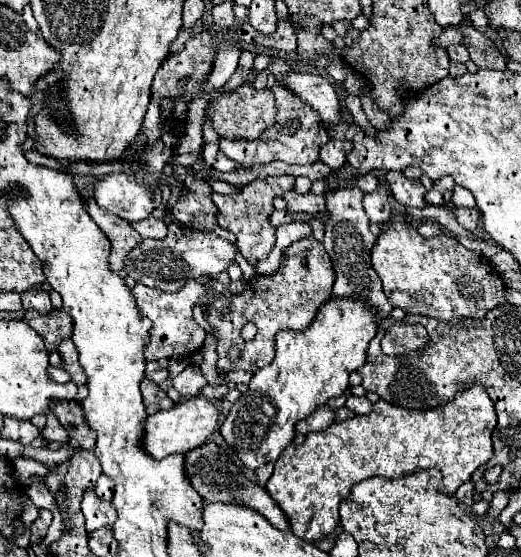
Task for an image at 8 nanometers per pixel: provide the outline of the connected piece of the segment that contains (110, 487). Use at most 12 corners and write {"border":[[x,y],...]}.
{"border":[[100,476],[96,494],[100,500],[110,500],[114,484],[110,478]]}

